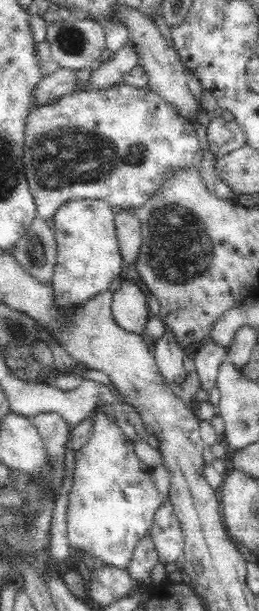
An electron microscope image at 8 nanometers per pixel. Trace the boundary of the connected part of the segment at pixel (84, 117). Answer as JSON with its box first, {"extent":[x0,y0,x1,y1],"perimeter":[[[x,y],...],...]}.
{"extent":[21,83,203,221],"perimeter":[[[119,83],[101,91],[84,91],[82,88],[73,89],[60,95],[55,103],[29,109],[22,119],[21,159],[27,184],[36,206],[36,216],[44,221],[49,220],[53,217],[53,213],[55,213],[57,207],[61,207],[63,203],[67,203],[73,199],[97,199],[109,207],[121,207],[121,210],[125,212],[127,212],[127,209],[141,207],[141,205],[149,202],[157,194],[157,191],[161,189],[163,184],[173,180],[173,175],[177,171],[191,171],[191,169],[198,168],[203,155],[201,155],[201,143],[199,142],[199,135],[197,135],[195,128],[194,123],[179,113],[177,106],[163,99],[156,91],[149,88],[148,85],[141,87]]]}

